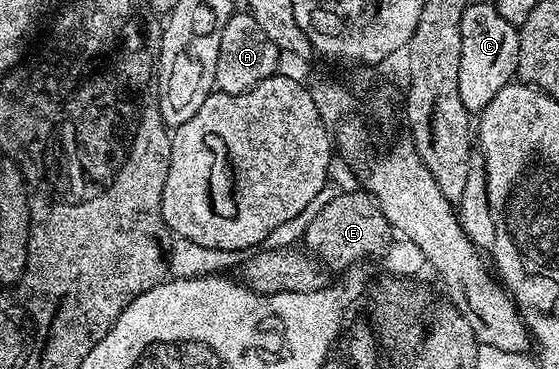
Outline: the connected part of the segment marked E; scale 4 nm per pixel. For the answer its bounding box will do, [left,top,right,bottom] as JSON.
[303,191,393,273]

